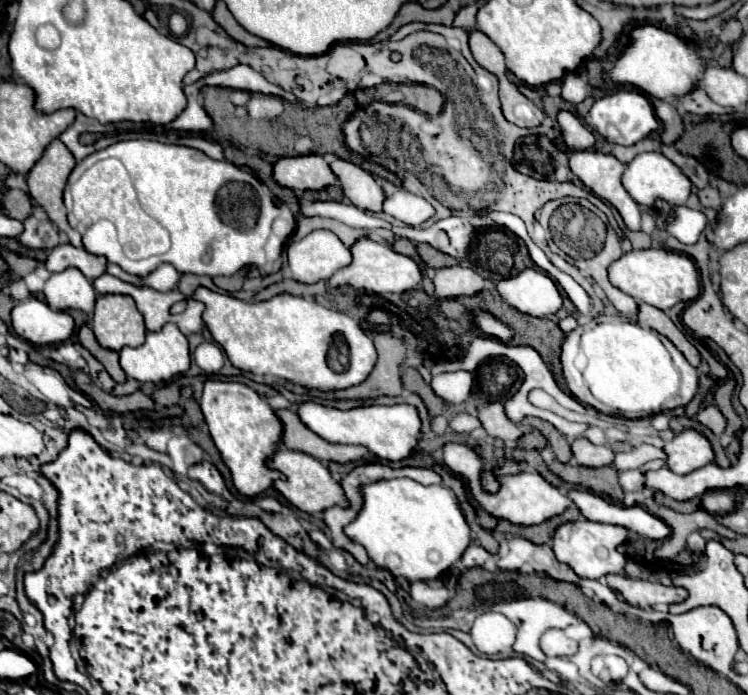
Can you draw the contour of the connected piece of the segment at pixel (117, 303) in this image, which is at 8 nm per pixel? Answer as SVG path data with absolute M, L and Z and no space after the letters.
M101 295L95 305L93 333L101 347L111 349L111 351L121 351L123 347L139 347L145 341L145 323L143 323L143 317L137 311L135 301L131 297Z

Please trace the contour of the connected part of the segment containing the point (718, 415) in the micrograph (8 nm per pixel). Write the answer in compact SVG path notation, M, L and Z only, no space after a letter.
M709 405L709 407L701 409L701 411L697 413L697 421L699 421L701 425L709 427L715 435L721 435L721 433L725 431L725 417L723 417L723 413L721 413L715 405Z

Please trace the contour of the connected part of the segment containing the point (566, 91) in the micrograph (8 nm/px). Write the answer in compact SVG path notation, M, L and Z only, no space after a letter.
M569 73L563 81L561 81L561 87L563 87L563 97L567 99L567 101L571 101L573 105L577 105L579 101L583 101L585 97L587 97L587 91L589 91L589 87L587 87L587 83L577 75L577 73Z

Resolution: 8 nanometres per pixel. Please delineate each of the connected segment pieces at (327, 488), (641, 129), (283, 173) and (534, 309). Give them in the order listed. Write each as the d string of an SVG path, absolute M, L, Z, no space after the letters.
M279 449L271 461L269 461L269 467L281 471L285 475L285 479L277 481L273 487L289 501L293 503L297 509L305 511L305 513L321 513L333 505L339 505L339 507L349 507L349 501L343 493L343 487L341 483L331 475L331 471L315 457L307 455L307 453L299 453L299 451L289 451L289 449Z
M617 91L613 95L605 95L601 99L597 99L589 111L587 123L599 131L609 143L617 143L617 145L635 145L637 141L645 139L649 133L659 129L659 119L653 111L653 105L649 103L647 95L639 93L639 91Z
M305 155L305 157L285 157L275 163L273 177L279 185L289 187L293 191L321 191L337 181L331 167L325 163L321 155Z
M525 269L517 277L499 281L497 291L505 303L533 317L549 317L563 307L555 283L545 273L535 269Z

